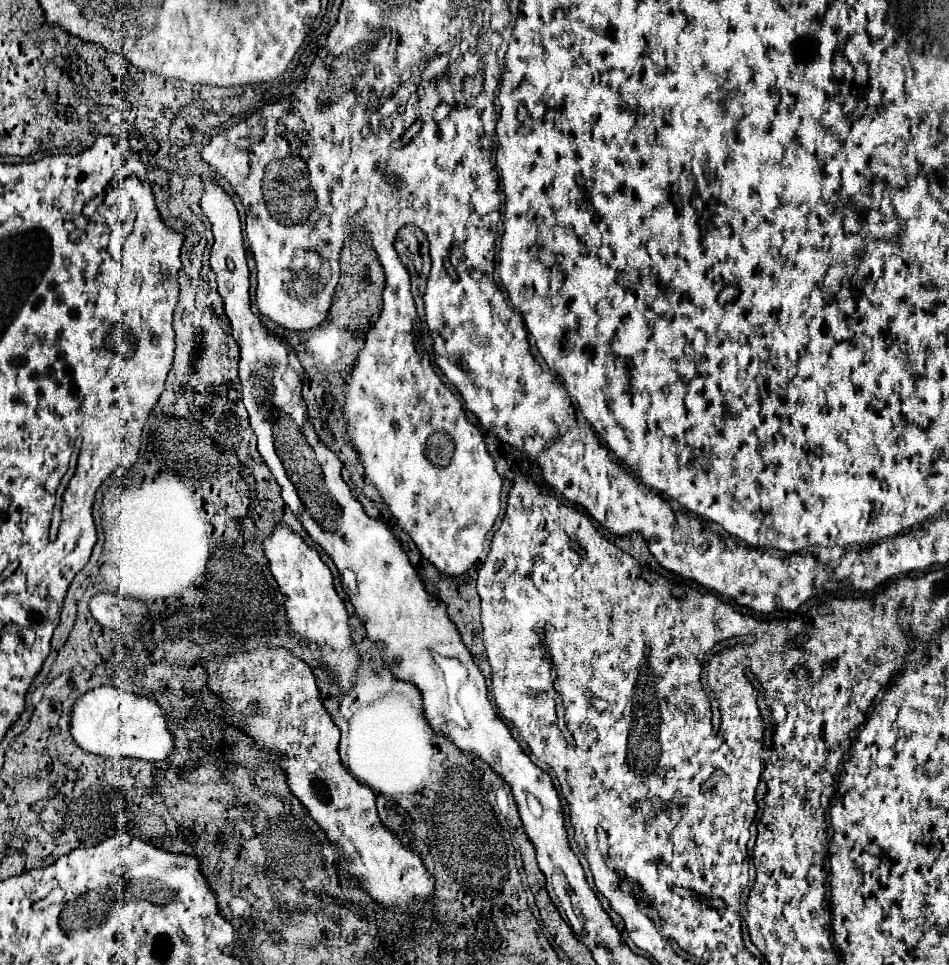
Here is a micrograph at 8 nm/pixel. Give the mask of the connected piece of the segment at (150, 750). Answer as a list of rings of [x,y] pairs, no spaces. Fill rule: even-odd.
[[[100,686],[82,694],[70,712],[70,734],[72,740],[88,754],[104,758],[138,758],[138,760],[164,760],[174,750],[174,738],[166,728],[166,720],[158,704],[150,698],[138,698],[116,686]]]

